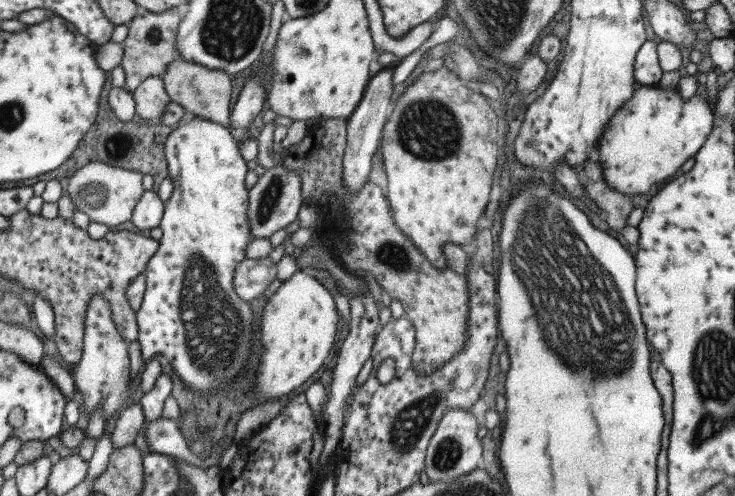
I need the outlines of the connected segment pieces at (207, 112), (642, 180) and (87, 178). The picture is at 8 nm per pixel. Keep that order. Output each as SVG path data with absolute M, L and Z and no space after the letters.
M181 58L166 65L163 85L169 96L181 104L186 114L204 117L204 120L216 122L232 132L230 125L230 100L232 100L231 75L223 70L212 70L195 62L186 62Z
M642 85L637 88L627 103L622 104L612 115L612 120L608 120L606 130L598 142L595 160L602 165L606 185L630 197L647 195L652 186L666 182L688 159L695 157L700 151L714 130L713 113L714 106L708 98L702 98L700 95L685 99L677 88L664 89L659 85Z
M90 162L74 172L70 182L63 182L64 196L70 197L76 204L76 210L84 211L91 221L105 224L108 228L116 228L116 225L131 220L134 207L140 202L145 192L142 188L142 176L138 171L112 168L102 162Z

